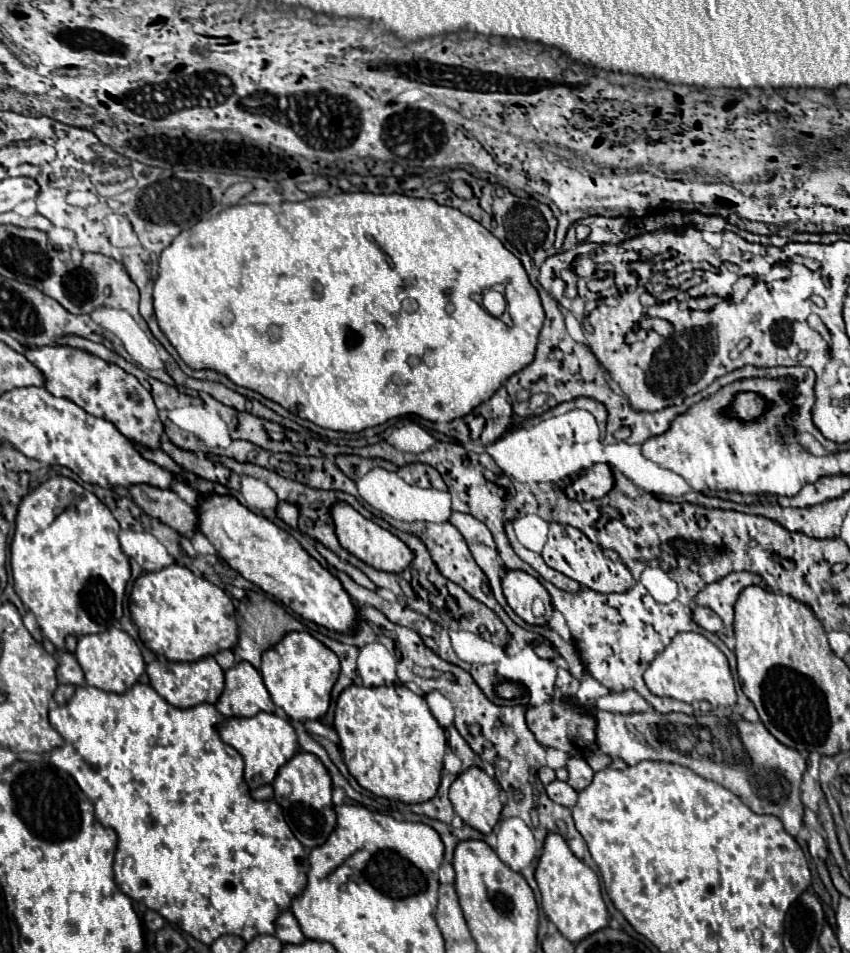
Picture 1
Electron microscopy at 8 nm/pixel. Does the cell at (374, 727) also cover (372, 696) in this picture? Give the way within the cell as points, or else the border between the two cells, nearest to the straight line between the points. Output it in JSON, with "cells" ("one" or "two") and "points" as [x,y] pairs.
{"cells":"one","points":[[374,721],[367,713]]}

